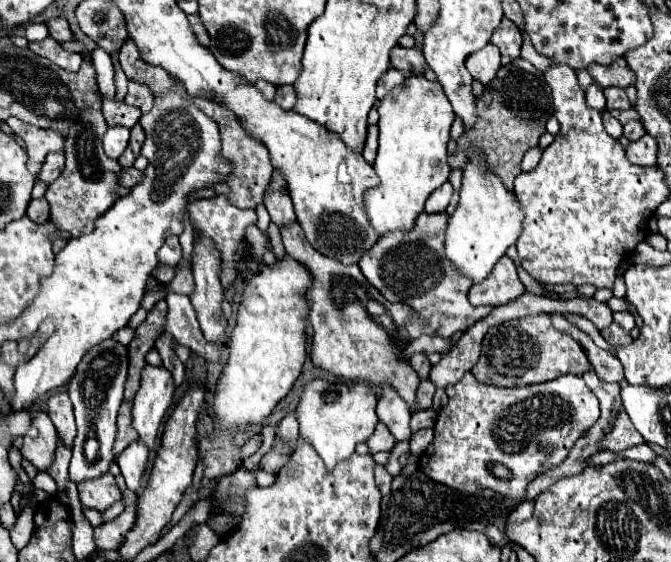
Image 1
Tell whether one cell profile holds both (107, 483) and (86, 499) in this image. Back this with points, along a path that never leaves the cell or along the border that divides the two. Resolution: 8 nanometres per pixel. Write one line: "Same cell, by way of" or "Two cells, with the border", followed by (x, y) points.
Same cell, by way of (91, 501)

